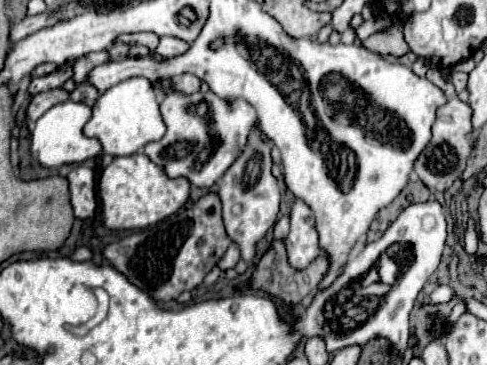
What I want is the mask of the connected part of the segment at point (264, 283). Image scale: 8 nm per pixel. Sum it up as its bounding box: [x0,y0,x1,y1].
[250,239,328,309]

